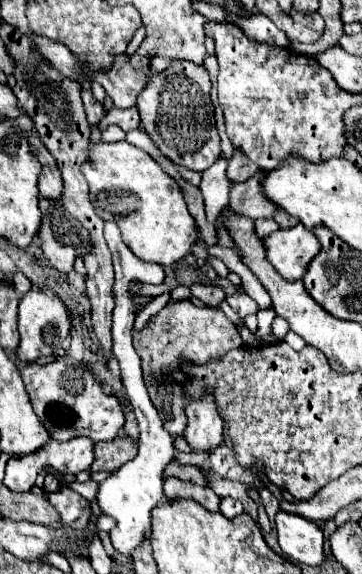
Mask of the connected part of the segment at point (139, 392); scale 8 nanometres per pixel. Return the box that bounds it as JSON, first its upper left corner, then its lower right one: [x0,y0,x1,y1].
[99,221,175,555]

